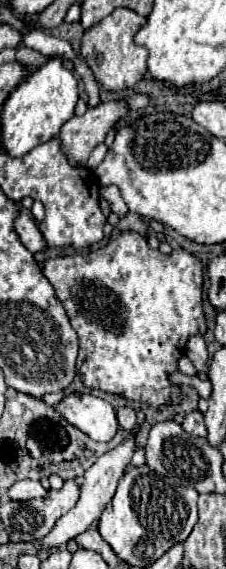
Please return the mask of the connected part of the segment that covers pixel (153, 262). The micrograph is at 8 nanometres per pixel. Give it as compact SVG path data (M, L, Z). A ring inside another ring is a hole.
M121 232L121 236L113 238L109 244L105 244L103 248L95 248L93 254L73 254L73 256L59 256L53 260L47 260L43 266L43 274L47 276L47 280L51 282L51 286L57 292L57 298L61 300L69 322L73 326L73 330L79 336L79 356L77 356L77 370L83 378L83 384L87 388L95 388L101 392L109 392L109 394L117 394L123 396L127 400L139 402L139 404L149 404L149 406L161 406L161 404L169 404L169 402L181 402L181 394L179 394L179 386L169 382L169 372L177 370L177 360L181 358L181 354L185 352L187 340L193 334L205 334L207 326L205 326L205 316L203 316L203 266L201 262L187 250L177 248L173 250L171 256L161 258L159 250L151 250L147 240L143 236L139 236L137 232Z

